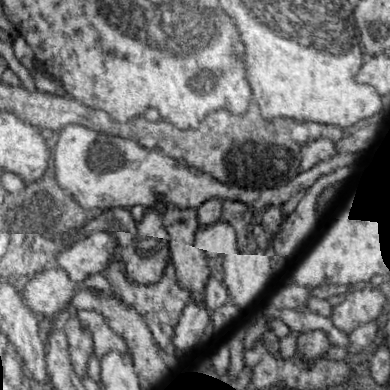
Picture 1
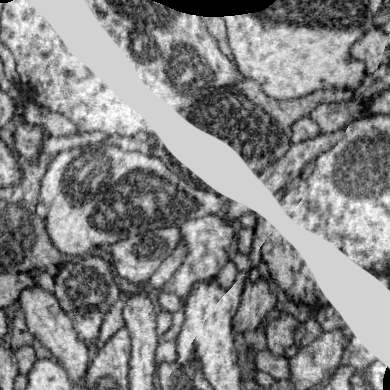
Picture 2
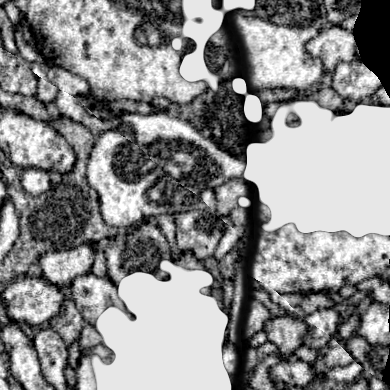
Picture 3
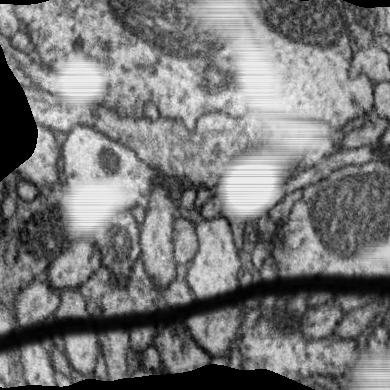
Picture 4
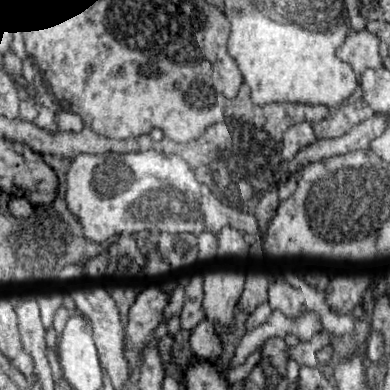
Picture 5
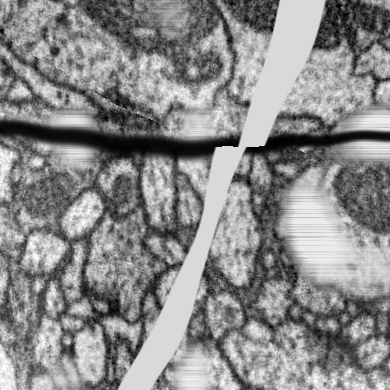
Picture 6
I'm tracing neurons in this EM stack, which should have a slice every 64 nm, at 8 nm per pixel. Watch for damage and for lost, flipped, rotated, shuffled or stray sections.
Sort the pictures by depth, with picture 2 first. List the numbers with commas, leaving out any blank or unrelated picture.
2, 3, 5, 1, 4, 6

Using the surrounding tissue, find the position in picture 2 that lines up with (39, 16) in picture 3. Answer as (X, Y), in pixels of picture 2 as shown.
(21, 54)

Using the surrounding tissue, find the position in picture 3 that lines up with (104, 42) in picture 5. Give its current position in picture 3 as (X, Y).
(102, 5)

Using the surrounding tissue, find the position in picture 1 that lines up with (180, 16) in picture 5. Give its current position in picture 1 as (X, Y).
(173, 4)

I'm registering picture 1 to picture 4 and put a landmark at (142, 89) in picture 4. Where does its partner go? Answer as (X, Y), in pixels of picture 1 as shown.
(139, 88)

